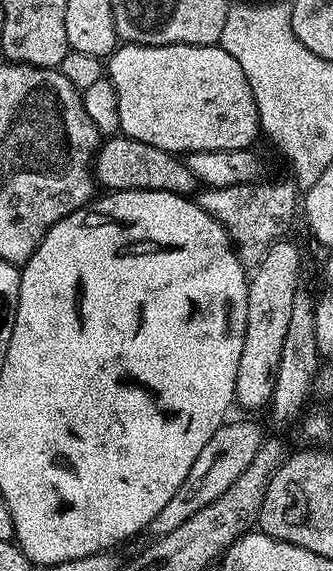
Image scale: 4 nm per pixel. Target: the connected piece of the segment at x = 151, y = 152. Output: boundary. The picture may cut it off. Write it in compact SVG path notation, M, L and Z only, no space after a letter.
M118 134L110 136L102 143L95 157L95 178L102 189L115 192L127 190L163 190L171 194L192 197L199 185L195 174L187 170L184 159L174 153L164 152L155 146L147 146L147 142L139 142L135 138Z

